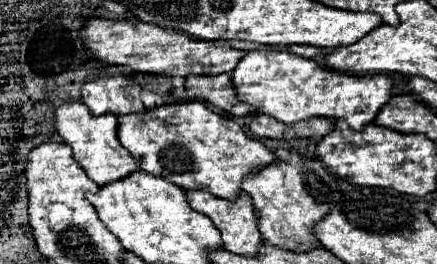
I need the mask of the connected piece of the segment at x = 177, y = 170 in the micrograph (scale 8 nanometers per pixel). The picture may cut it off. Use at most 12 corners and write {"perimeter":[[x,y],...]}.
{"perimeter":[[201,101],[119,117],[143,171],[235,201],[273,161]]}

